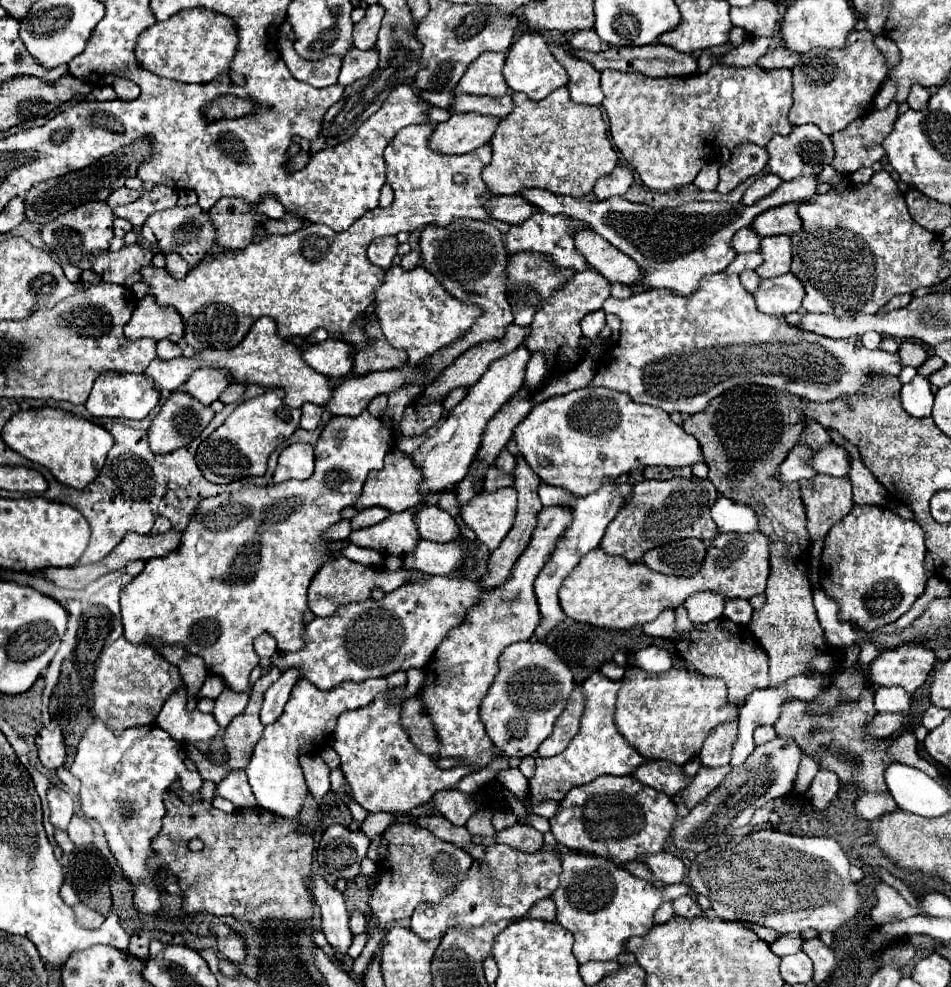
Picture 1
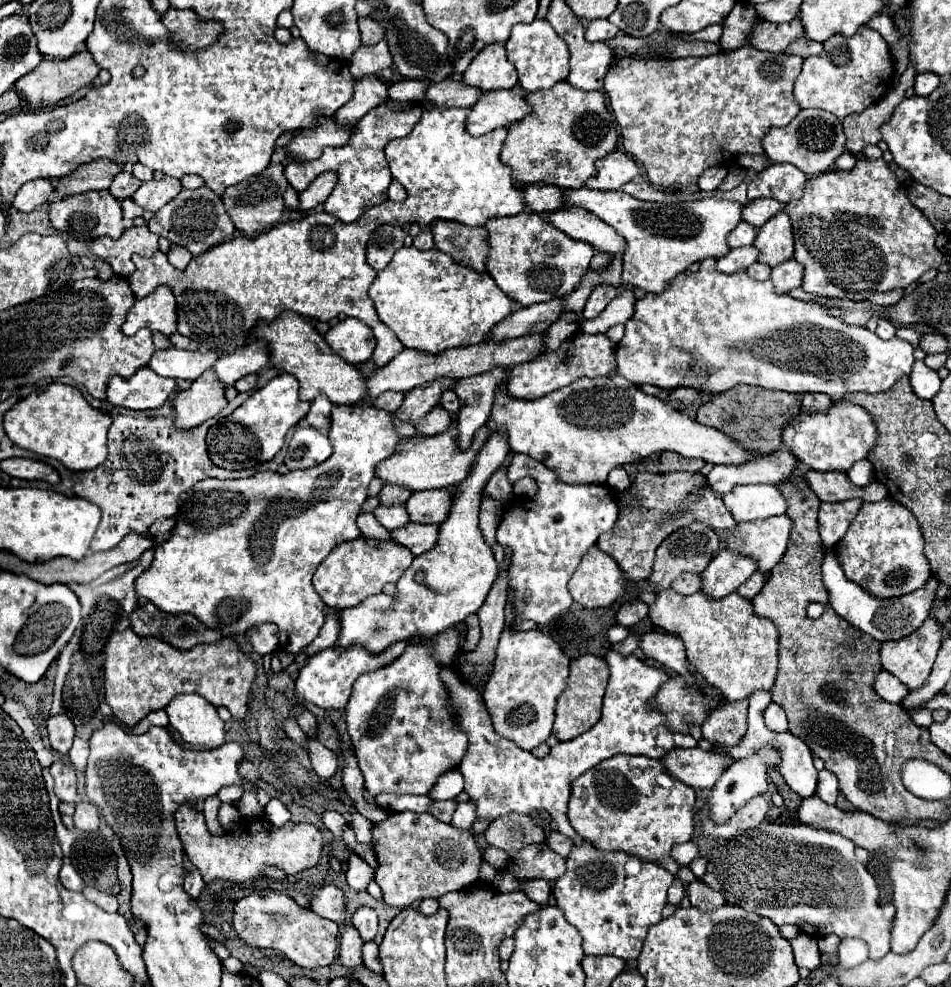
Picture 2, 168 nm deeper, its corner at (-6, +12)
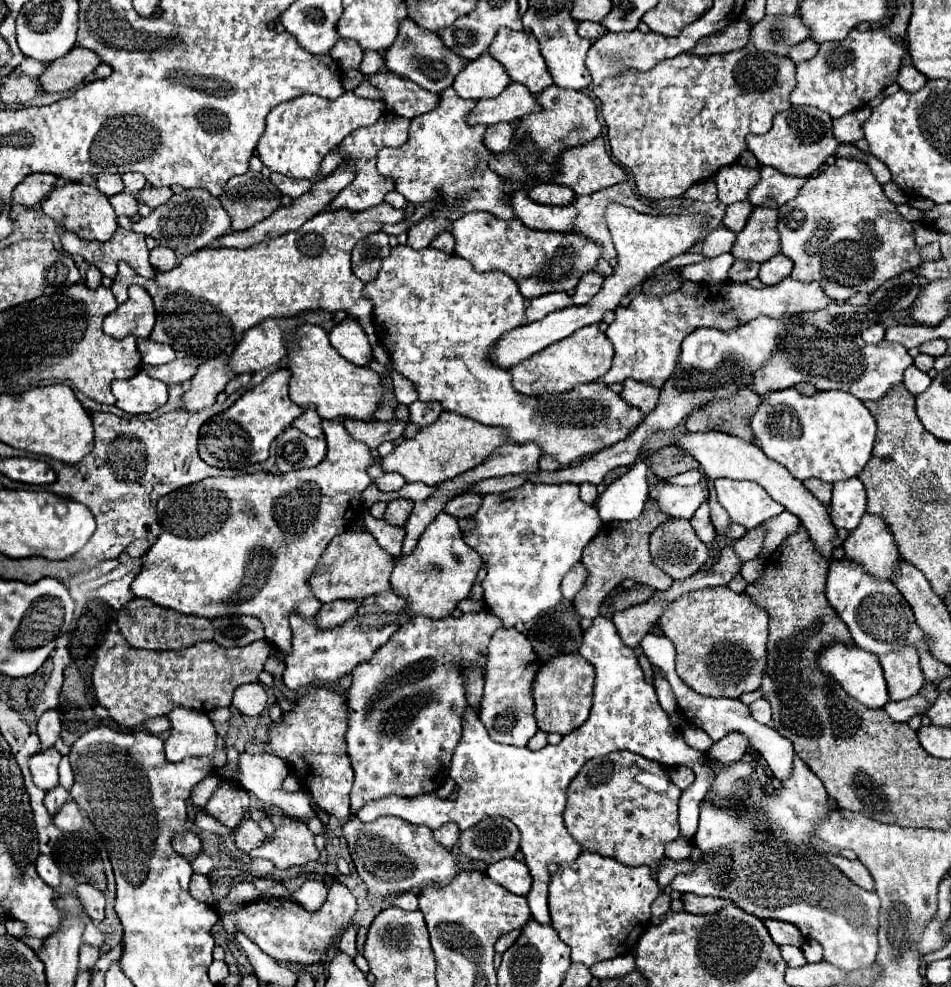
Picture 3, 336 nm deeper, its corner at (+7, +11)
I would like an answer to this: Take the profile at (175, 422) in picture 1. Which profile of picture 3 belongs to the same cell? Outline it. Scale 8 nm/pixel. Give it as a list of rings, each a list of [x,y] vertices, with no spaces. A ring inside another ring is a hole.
[[[210,359],[202,363],[196,375],[190,379],[190,389],[182,395],[182,409],[188,413],[212,407],[218,393],[226,387],[234,373],[226,371],[224,359]]]

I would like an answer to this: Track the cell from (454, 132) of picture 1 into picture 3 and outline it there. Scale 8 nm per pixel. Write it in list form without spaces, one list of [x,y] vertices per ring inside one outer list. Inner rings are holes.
[[[510,83],[498,97],[494,99],[480,99],[476,101],[476,107],[468,113],[468,125],[494,125],[494,123],[514,123],[534,111],[538,111],[540,105],[536,103],[536,97],[526,91],[520,83]]]

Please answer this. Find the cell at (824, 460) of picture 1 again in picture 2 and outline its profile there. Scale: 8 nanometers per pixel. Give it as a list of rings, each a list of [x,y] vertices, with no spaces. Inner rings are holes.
[[[839,400],[825,412],[799,410],[799,414],[791,416],[791,422],[783,428],[781,438],[783,446],[809,470],[847,472],[857,460],[865,460],[875,448],[877,426],[865,408],[859,408],[847,400]]]

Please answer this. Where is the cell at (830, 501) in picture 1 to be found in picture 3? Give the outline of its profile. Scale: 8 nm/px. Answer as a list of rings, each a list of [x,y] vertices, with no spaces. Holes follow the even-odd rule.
[[[804,479],[802,481],[806,485],[806,489],[822,503],[830,503],[832,499],[832,485],[830,483],[824,483],[820,479]]]

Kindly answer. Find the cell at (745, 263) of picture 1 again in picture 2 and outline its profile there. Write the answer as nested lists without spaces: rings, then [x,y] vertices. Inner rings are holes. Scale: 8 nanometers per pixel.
[[[741,246],[729,250],[725,256],[717,258],[717,270],[723,274],[733,274],[745,270],[749,264],[753,264],[759,256],[759,250],[755,246]]]

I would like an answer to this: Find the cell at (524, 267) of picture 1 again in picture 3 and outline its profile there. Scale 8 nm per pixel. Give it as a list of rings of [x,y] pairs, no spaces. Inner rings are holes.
[[[468,213],[452,223],[456,255],[468,259],[476,271],[502,271],[512,277],[524,299],[532,301],[554,291],[574,289],[584,273],[600,259],[602,247],[578,233],[528,229],[520,219],[498,219],[490,213]]]

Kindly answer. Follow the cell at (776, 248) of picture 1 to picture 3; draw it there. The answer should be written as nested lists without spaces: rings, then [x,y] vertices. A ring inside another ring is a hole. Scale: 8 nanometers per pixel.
[[[754,207],[746,227],[738,233],[732,247],[732,255],[744,261],[764,263],[780,253],[778,239],[778,209]]]

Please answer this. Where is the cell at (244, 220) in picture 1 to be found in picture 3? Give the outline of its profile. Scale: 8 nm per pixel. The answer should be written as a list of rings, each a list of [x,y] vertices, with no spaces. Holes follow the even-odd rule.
[[[248,171],[246,175],[232,177],[226,183],[220,203],[232,219],[232,229],[246,231],[270,217],[280,207],[280,197],[282,193],[270,179],[266,179],[262,173]]]

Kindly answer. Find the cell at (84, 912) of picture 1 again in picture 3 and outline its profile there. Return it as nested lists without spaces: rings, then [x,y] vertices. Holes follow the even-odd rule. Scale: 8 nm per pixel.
[[[76,885],[74,887],[74,895],[80,899],[84,911],[96,923],[100,923],[104,919],[104,893],[94,889],[92,885]]]

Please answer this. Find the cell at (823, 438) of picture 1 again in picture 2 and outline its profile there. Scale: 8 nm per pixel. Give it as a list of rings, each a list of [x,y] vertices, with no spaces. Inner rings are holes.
[[[803,394],[803,400],[801,400],[801,406],[807,410],[807,412],[821,412],[821,410],[827,410],[831,404],[831,398],[827,394]]]

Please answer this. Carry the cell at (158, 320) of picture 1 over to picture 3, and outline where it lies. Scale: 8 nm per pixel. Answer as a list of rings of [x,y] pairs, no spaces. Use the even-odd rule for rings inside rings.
[[[132,285],[128,295],[128,301],[118,305],[118,309],[104,319],[104,333],[114,339],[122,339],[128,333],[134,337],[150,337],[156,321],[150,293],[140,285]]]

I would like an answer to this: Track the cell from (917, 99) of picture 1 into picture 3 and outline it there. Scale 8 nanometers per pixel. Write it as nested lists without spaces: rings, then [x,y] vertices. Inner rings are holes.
[[[904,63],[904,65],[900,67],[900,73],[898,73],[898,79],[896,79],[896,81],[898,81],[898,85],[900,85],[904,91],[914,93],[914,91],[922,89],[928,79],[926,79],[920,71],[916,71],[910,63]]]

